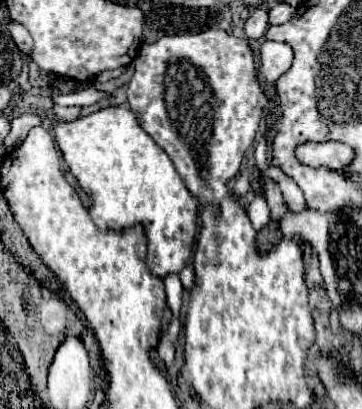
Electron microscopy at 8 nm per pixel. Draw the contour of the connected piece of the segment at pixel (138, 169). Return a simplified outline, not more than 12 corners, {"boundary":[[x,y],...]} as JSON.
{"boundary":[[126,106],[56,122],[100,230],[142,224],[158,278],[198,202]]}

